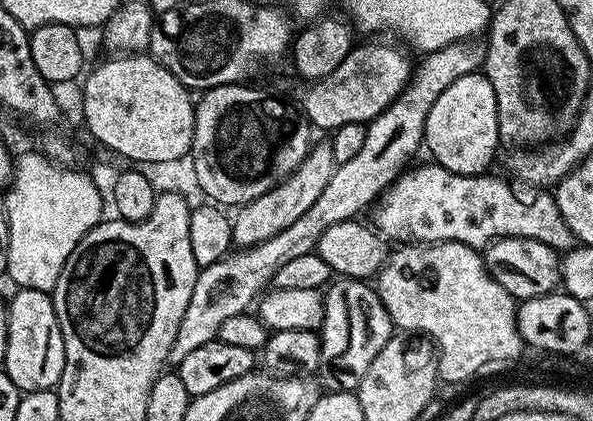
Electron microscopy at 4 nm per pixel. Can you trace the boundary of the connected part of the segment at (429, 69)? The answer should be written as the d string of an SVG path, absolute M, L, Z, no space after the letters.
M473 39L456 41L424 54L420 58L421 62L416 62L409 84L393 100L391 107L384 109L377 118L366 124L366 142L363 143L362 150L350 162L336 166L325 190L307 212L281 233L252 247L236 250L198 272L191 300L168 353L167 363L170 366L180 365L196 347L216 340L221 325L230 317L246 312L252 306L251 301L255 301L258 294L268 288L284 262L314 252L328 227L356 218L359 211L365 207L367 209L378 200L381 193L400 176L413 153L420 150L424 142L427 115L431 115L435 99L439 99L439 95L443 95L443 91L447 91L447 87L451 87L455 79L463 79L463 75L478 72L484 66L485 45L476 45L477 43Z

